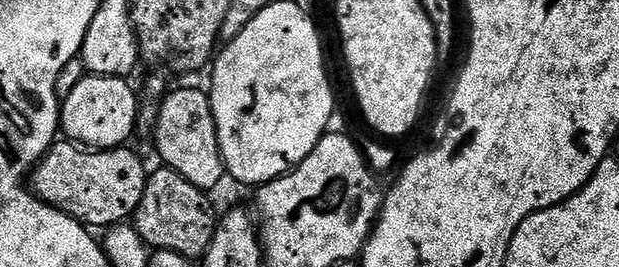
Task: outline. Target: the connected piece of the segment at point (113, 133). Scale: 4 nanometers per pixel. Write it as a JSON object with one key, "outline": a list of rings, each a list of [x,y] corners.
{"outline":[[[86,74],[82,77],[75,89],[71,89],[71,93],[61,104],[61,125],[60,130],[65,131],[70,140],[78,145],[84,145],[89,149],[108,149],[110,147],[120,147],[128,144],[129,138],[133,135],[133,130],[139,127],[139,102],[137,103],[137,95],[133,92],[133,87],[124,78],[118,77],[112,79],[106,75]]]}

